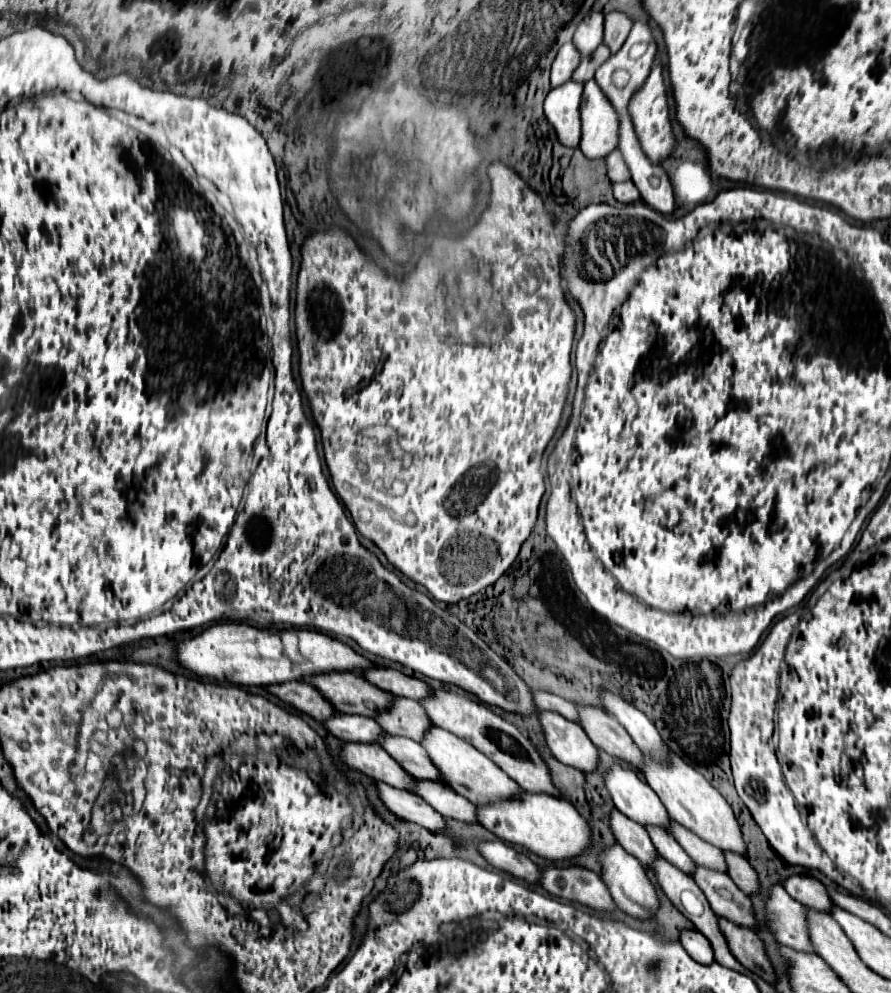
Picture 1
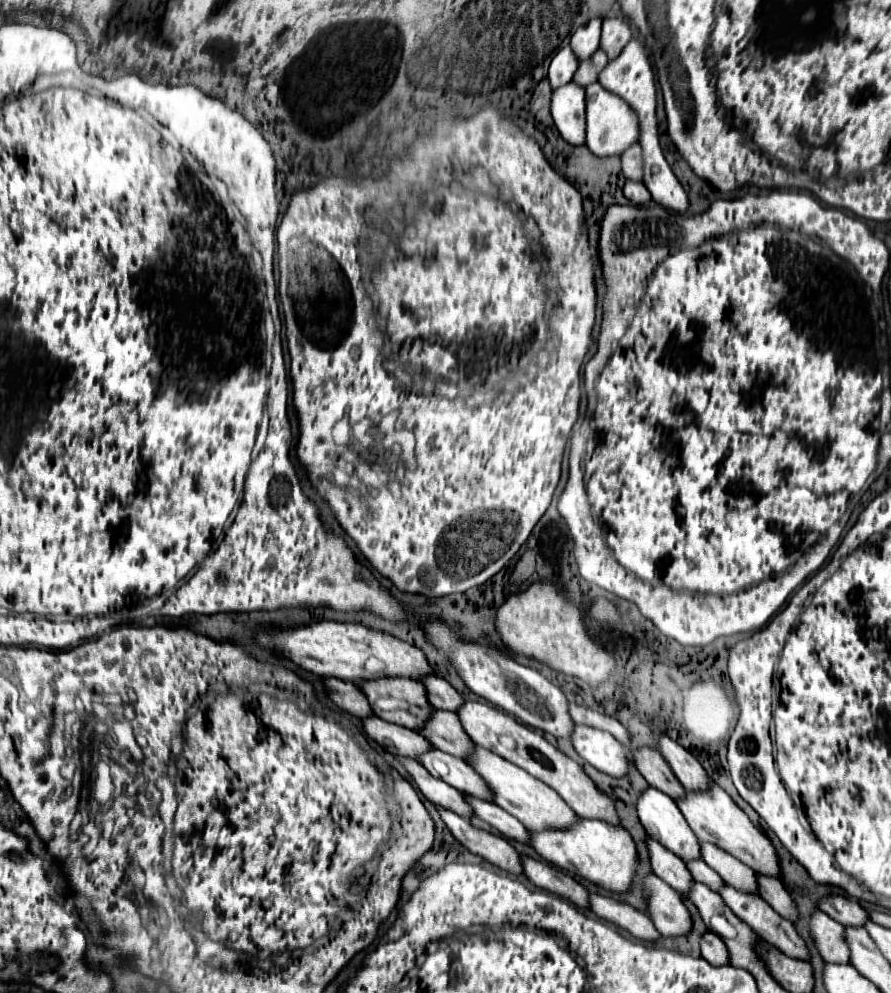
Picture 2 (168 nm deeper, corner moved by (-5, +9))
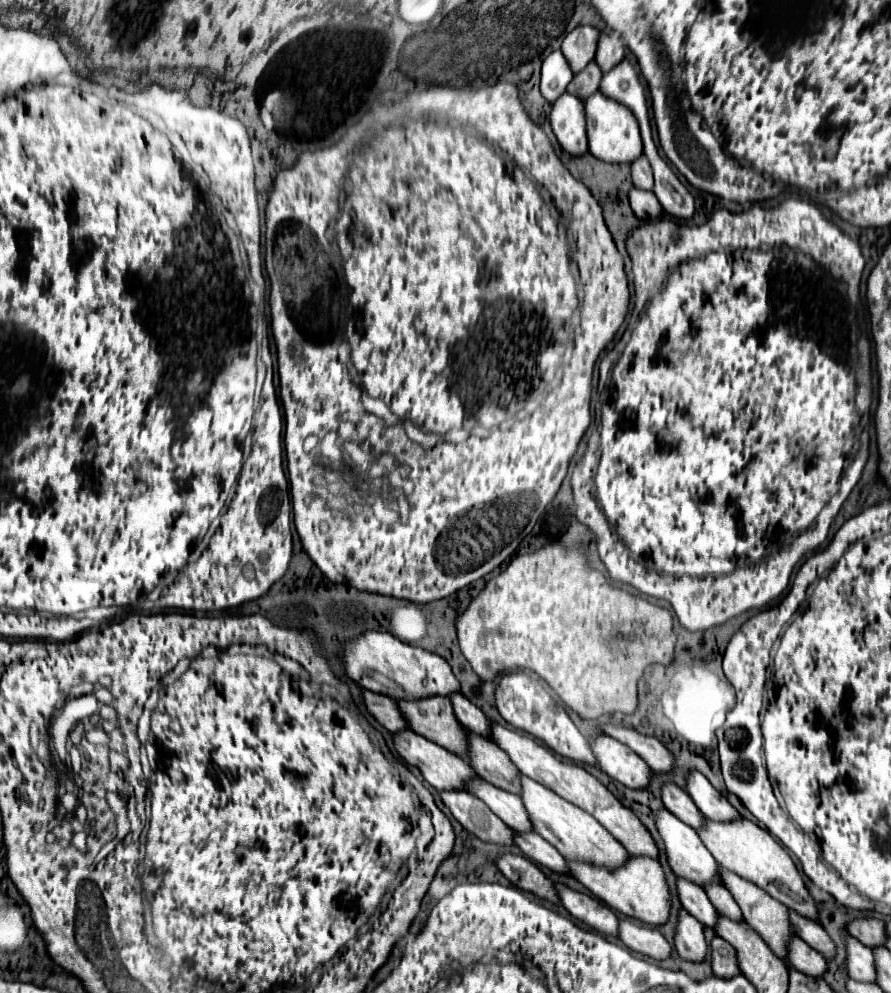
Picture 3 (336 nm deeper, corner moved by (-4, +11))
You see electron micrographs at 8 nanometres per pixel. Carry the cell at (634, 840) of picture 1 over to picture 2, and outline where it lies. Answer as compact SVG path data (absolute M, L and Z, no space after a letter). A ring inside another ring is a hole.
M648 834L644 838L644 844L648 848L650 864L652 864L654 874L660 876L676 892L686 894L688 888L690 888L690 882L692 882L692 874L688 872L686 864L676 854L670 854L670 850L666 846L652 840Z

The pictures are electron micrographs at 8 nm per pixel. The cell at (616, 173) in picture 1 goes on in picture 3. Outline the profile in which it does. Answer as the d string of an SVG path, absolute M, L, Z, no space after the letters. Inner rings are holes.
M645 156L637 158L631 164L631 174L633 174L633 184L639 190L653 190L653 172L649 166L649 160Z

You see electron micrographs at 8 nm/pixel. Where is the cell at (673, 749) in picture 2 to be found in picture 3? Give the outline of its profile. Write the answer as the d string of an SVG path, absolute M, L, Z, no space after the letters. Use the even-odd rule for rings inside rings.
M699 772L689 774L687 792L705 818L711 818L715 822L733 822L733 820L741 818L741 814L727 802L727 798L723 794L719 794L709 784L709 780Z

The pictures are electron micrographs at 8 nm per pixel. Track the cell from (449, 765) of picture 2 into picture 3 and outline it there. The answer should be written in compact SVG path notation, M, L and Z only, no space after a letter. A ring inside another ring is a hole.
M483 778L471 780L467 784L467 790L477 798L481 798L515 832L535 832L531 828L531 820L527 820L527 810L523 808L523 802L519 800L519 796L499 790Z

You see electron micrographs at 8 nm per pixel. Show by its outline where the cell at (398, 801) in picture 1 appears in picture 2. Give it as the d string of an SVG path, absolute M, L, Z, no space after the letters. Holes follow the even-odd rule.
M436 806L440 818L444 820L446 828L452 832L452 836L468 850L472 850L478 856L484 856L488 862L512 872L512 874L520 874L522 866L520 866L520 858L518 852L508 844L506 838L502 836L494 836L486 830L480 830L476 826L470 824L468 818L458 816L456 812L448 810L448 808L440 808Z

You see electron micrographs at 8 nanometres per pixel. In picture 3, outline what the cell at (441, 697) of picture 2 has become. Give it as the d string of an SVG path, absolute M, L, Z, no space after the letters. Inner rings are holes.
M453 694L451 696L451 702L453 702L455 716L459 718L459 722L465 728L471 728L471 732L479 732L481 736L487 736L489 738L491 722L487 720L487 716L475 704L471 704L463 694Z

